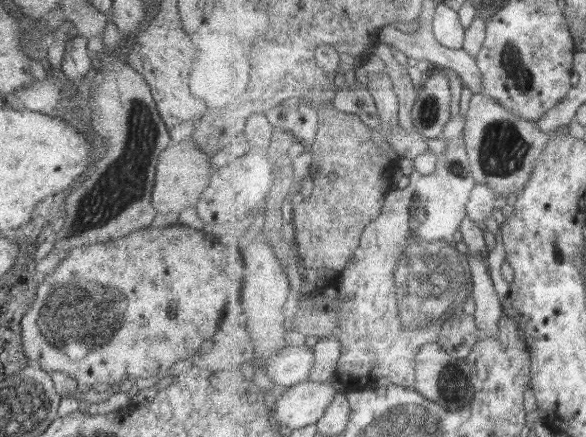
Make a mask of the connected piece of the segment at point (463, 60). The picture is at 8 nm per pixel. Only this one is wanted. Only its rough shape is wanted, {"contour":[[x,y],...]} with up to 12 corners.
{"contour":[[386,25],[381,41],[414,63],[457,71],[474,93],[486,89],[479,61],[467,49],[444,45],[435,34],[418,37]]}

